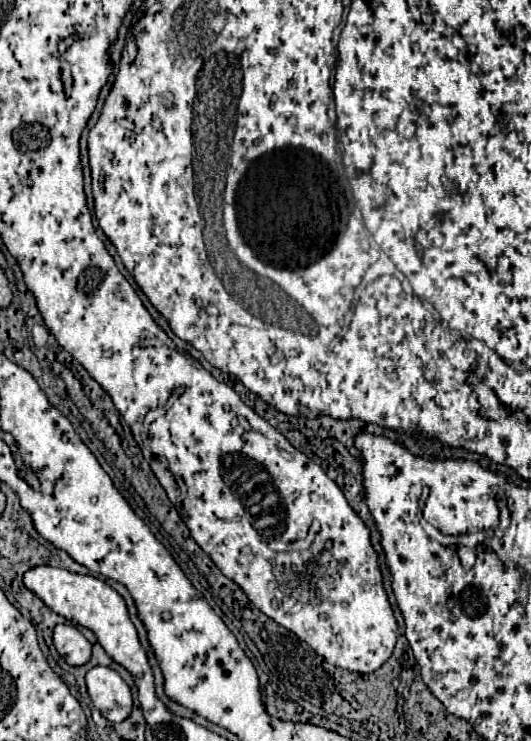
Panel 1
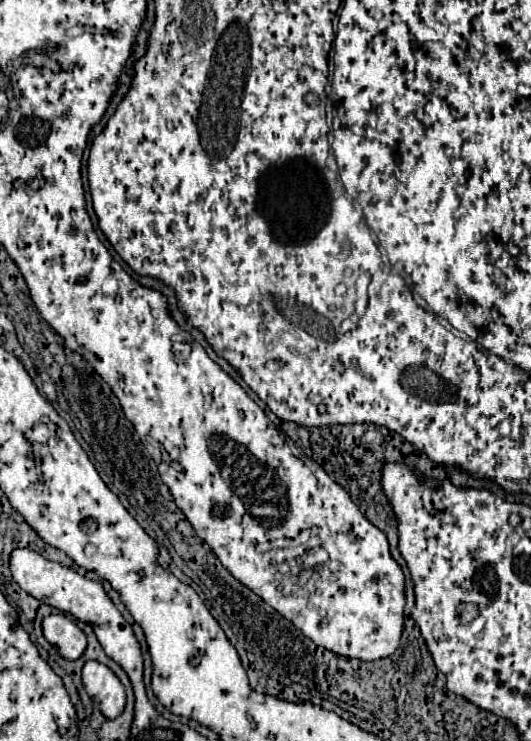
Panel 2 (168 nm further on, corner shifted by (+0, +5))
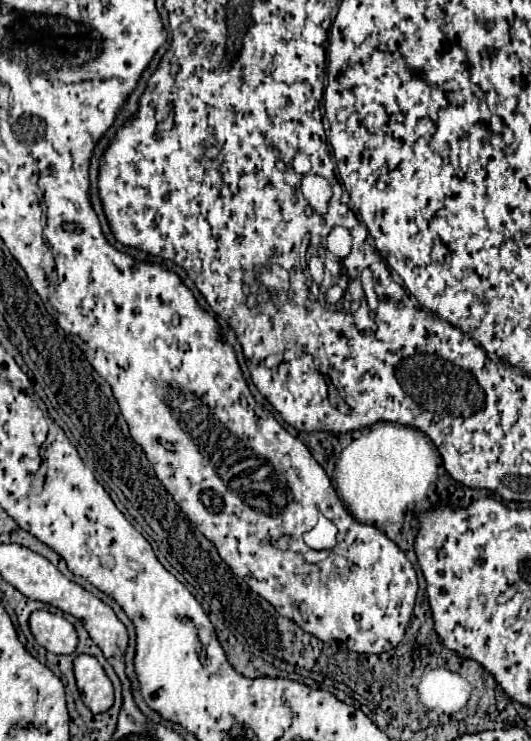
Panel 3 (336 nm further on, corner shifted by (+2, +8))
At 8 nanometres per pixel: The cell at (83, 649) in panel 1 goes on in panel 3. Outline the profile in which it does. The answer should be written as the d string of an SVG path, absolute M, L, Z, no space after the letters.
M34 610L30 614L30 632L34 640L54 654L72 654L78 644L74 626L62 616L46 610Z

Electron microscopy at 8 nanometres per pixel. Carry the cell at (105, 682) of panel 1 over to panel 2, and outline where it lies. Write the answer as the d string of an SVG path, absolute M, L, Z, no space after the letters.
M86 661L82 669L82 683L90 699L96 701L96 707L108 719L116 719L124 711L126 691L110 667L98 661Z

